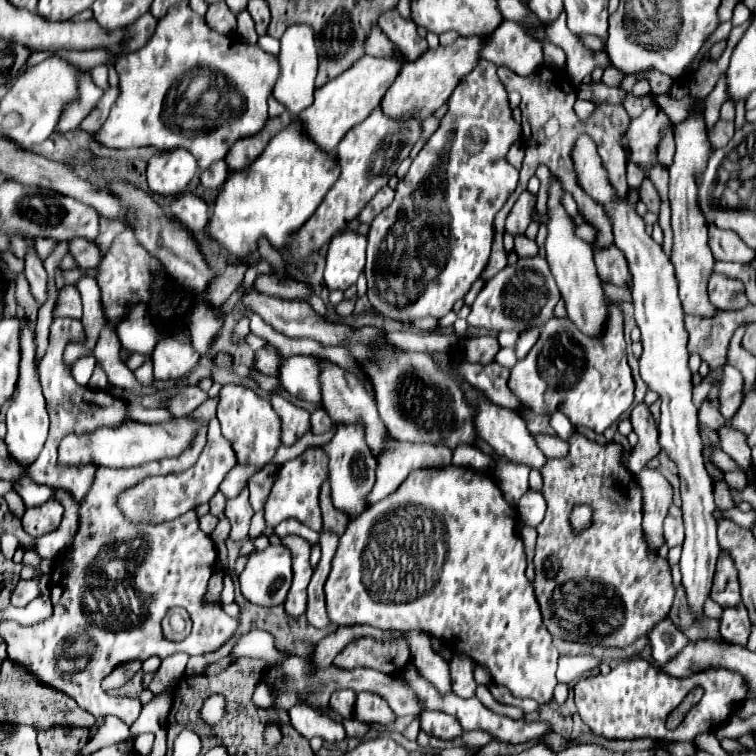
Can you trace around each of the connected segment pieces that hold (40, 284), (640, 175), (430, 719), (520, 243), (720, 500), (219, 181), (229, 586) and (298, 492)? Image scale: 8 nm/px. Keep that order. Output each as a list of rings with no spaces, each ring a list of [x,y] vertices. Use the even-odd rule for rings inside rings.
[[[36,255],[26,257],[26,271],[24,271],[30,291],[38,303],[46,301],[46,291],[48,291],[48,273],[42,267],[42,261]]]
[[[628,165],[628,169],[626,169],[626,183],[628,183],[628,189],[636,189],[640,183],[642,183],[642,179],[644,179],[646,175],[644,175],[644,171],[640,169],[640,167],[636,167],[636,165]]]
[[[424,710],[420,713],[420,729],[424,733],[432,733],[440,739],[452,739],[456,735],[462,733],[458,721],[454,721],[454,717],[450,717],[448,713],[440,713],[440,711]]]
[[[522,235],[522,237],[516,237],[514,243],[516,243],[516,255],[518,255],[518,259],[538,257],[538,245],[536,245],[534,241],[526,239],[524,235]]]
[[[724,481],[714,483],[714,501],[716,501],[716,507],[734,507],[728,485]]]
[[[216,161],[210,169],[200,173],[200,183],[204,185],[204,189],[218,191],[218,189],[222,189],[228,175],[230,175],[230,167],[224,161]]]
[[[225,573],[223,577],[223,590],[221,593],[221,602],[223,604],[230,604],[234,601],[234,587],[231,573]]]
[[[322,447],[308,449],[306,453],[302,453],[302,457],[296,457],[288,461],[286,465],[282,465],[270,493],[270,511],[266,511],[266,523],[270,527],[276,527],[284,519],[294,517],[306,527],[320,531],[322,517],[320,517],[320,507],[318,507],[318,495],[326,477],[328,477],[328,455]]]

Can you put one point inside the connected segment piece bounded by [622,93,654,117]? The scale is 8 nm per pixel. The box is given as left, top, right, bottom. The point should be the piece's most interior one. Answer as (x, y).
(633, 105)

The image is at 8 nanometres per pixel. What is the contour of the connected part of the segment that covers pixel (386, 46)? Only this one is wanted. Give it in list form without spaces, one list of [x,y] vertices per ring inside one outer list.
[[[372,27],[364,41],[364,53],[372,55],[372,57],[386,57],[392,51],[394,51],[394,45],[390,41],[386,41],[386,35],[378,27]]]

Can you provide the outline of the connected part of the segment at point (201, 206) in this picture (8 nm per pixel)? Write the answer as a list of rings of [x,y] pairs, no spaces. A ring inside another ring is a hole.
[[[186,193],[182,197],[176,197],[172,201],[172,213],[178,221],[182,221],[182,225],[186,225],[188,229],[194,229],[196,233],[204,231],[208,221],[210,221],[210,213],[208,213],[208,205],[204,199]]]

